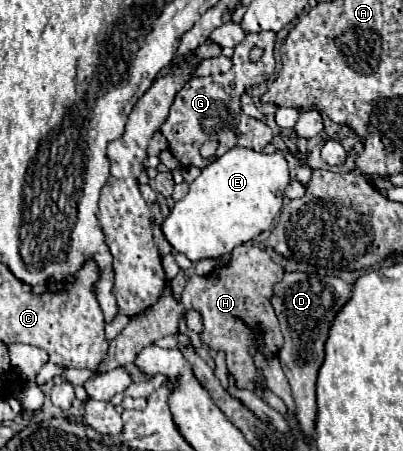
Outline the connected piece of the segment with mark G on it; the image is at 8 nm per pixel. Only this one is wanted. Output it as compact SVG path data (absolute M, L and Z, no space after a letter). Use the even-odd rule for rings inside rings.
M262 31L262 33L248 33L246 39L240 43L240 49L234 49L234 65L228 73L214 75L214 77L192 77L178 93L170 107L170 117L160 127L162 135L168 139L170 153L182 163L182 165L194 165L194 167L206 167L212 163L212 159L200 159L200 145L208 139L216 139L218 155L224 155L234 145L248 147L254 151L262 151L272 141L272 131L266 123L252 119L244 115L240 109L240 97L246 93L254 83L264 83L268 73L274 73L276 61L274 61L274 31ZM252 47L264 47L264 55L260 63L250 63L248 53Z

